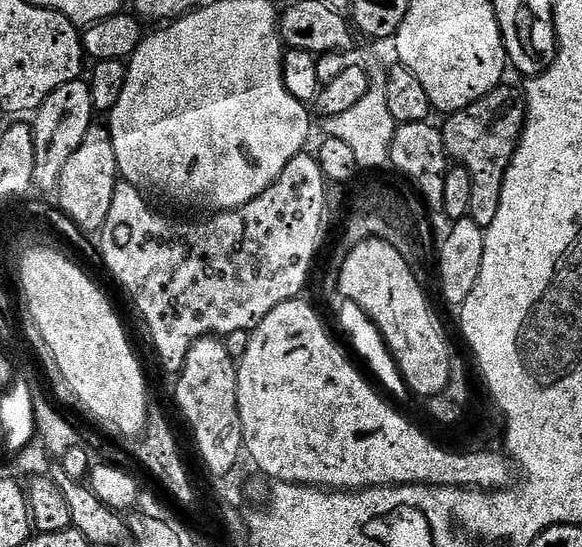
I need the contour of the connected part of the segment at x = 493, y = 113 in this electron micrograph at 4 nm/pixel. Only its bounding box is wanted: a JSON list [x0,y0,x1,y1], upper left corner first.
[441,87,527,230]

